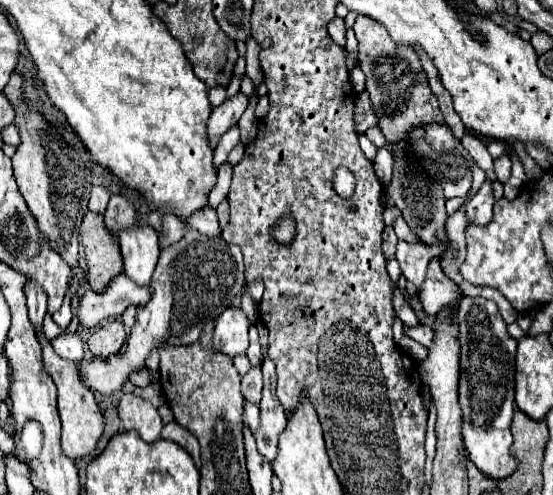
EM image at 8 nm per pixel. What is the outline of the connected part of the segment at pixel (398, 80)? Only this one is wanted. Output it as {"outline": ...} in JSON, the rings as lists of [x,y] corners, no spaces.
{"outline":[[[366,16],[356,18],[354,32],[358,38],[358,62],[366,76],[366,92],[386,142],[394,144],[406,140],[414,128],[426,124],[444,124],[438,100],[428,86],[426,72],[422,70],[416,52],[410,46],[396,44],[380,22]]]}

